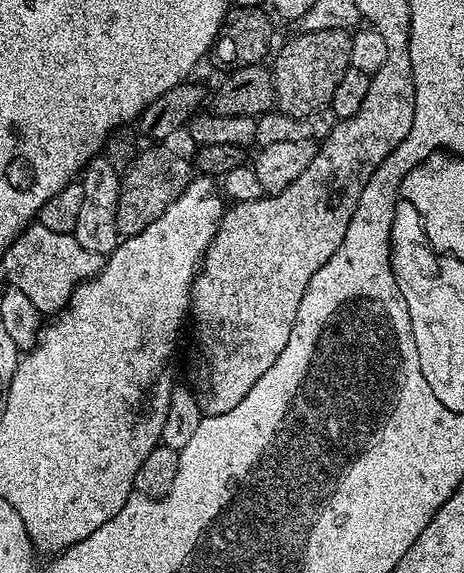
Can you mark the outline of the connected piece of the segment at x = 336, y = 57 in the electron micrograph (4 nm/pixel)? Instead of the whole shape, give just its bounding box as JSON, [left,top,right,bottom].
[270,29,350,116]

